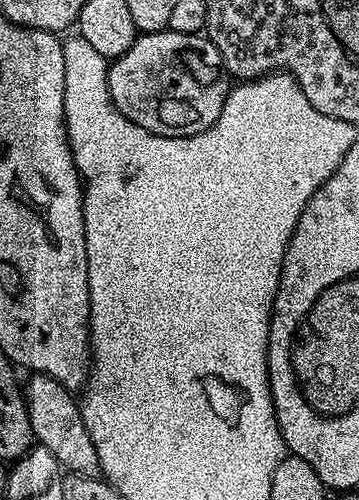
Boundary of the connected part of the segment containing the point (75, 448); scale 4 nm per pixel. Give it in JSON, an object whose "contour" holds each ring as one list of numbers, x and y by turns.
{"contour":[[33,374,29,379,32,380,28,384,25,382,22,390,33,440,39,446,50,449,68,475,97,478,100,475,98,453,94,450,94,441,90,441,90,433,86,433,77,396,49,375]]}

